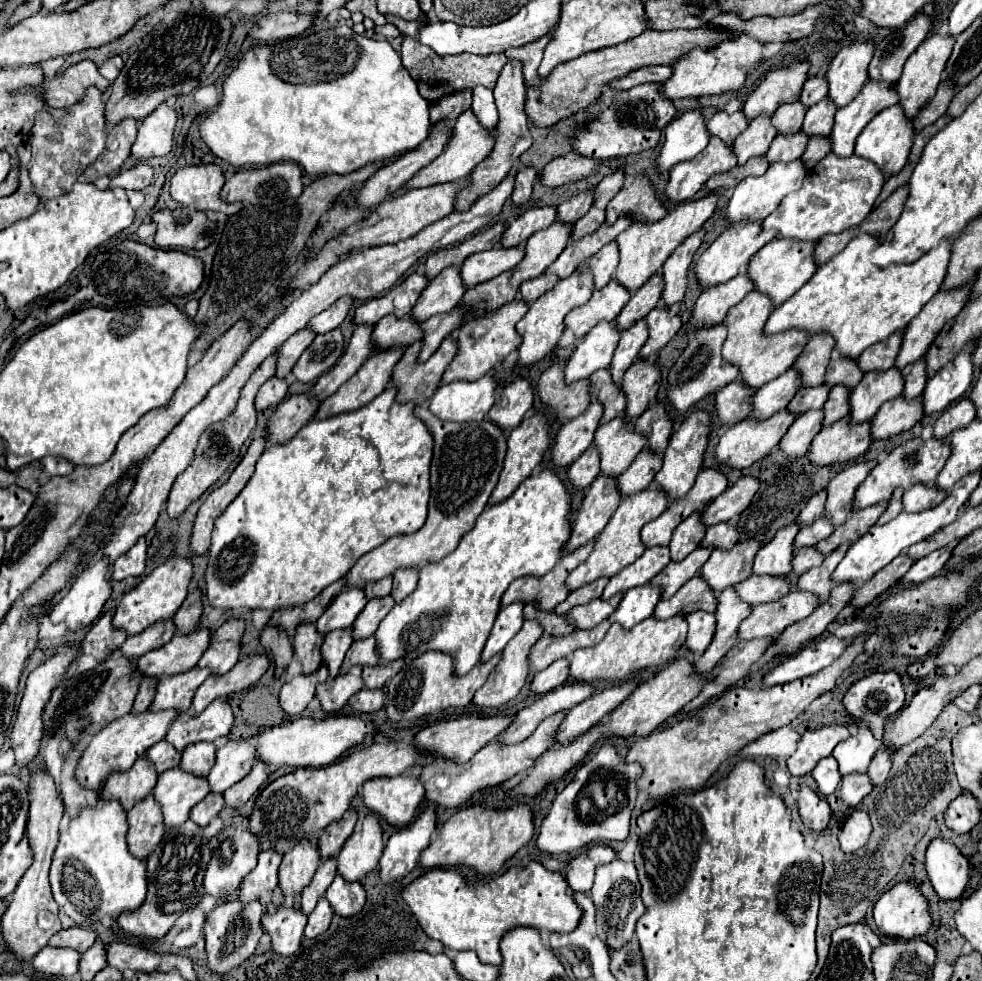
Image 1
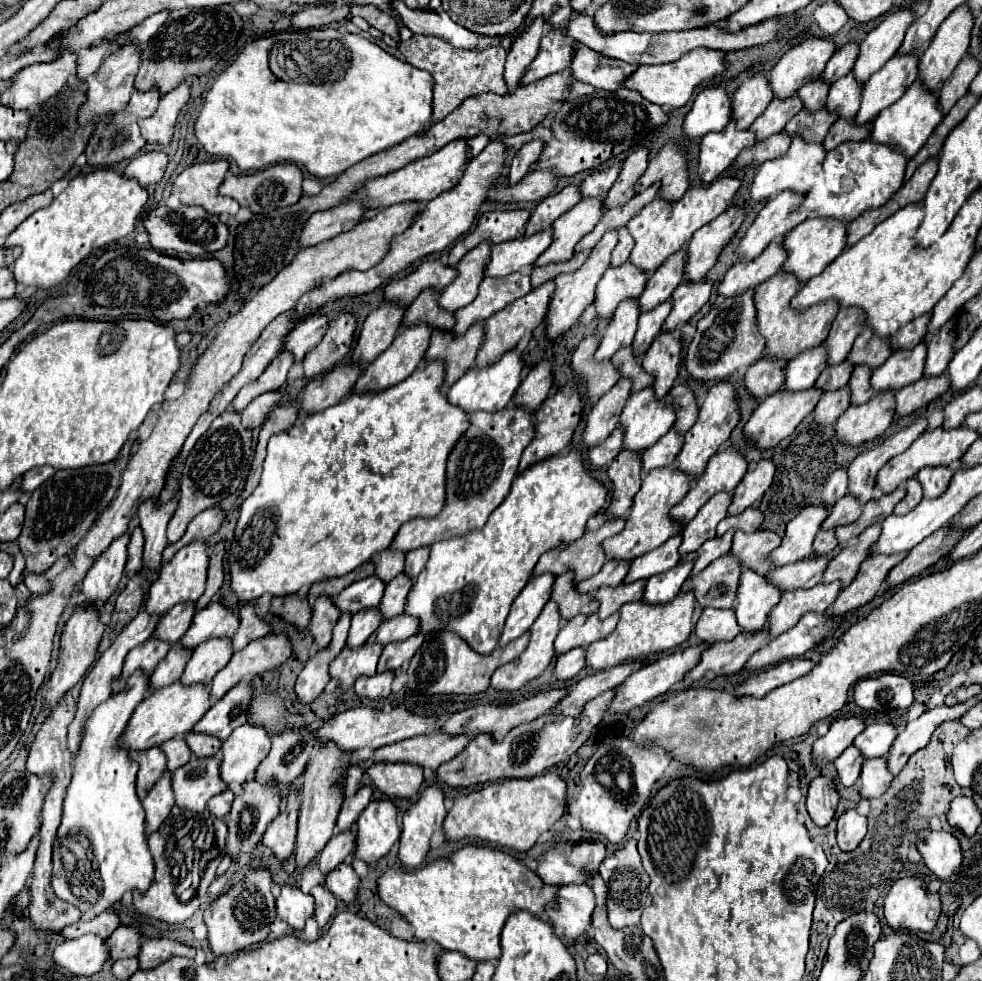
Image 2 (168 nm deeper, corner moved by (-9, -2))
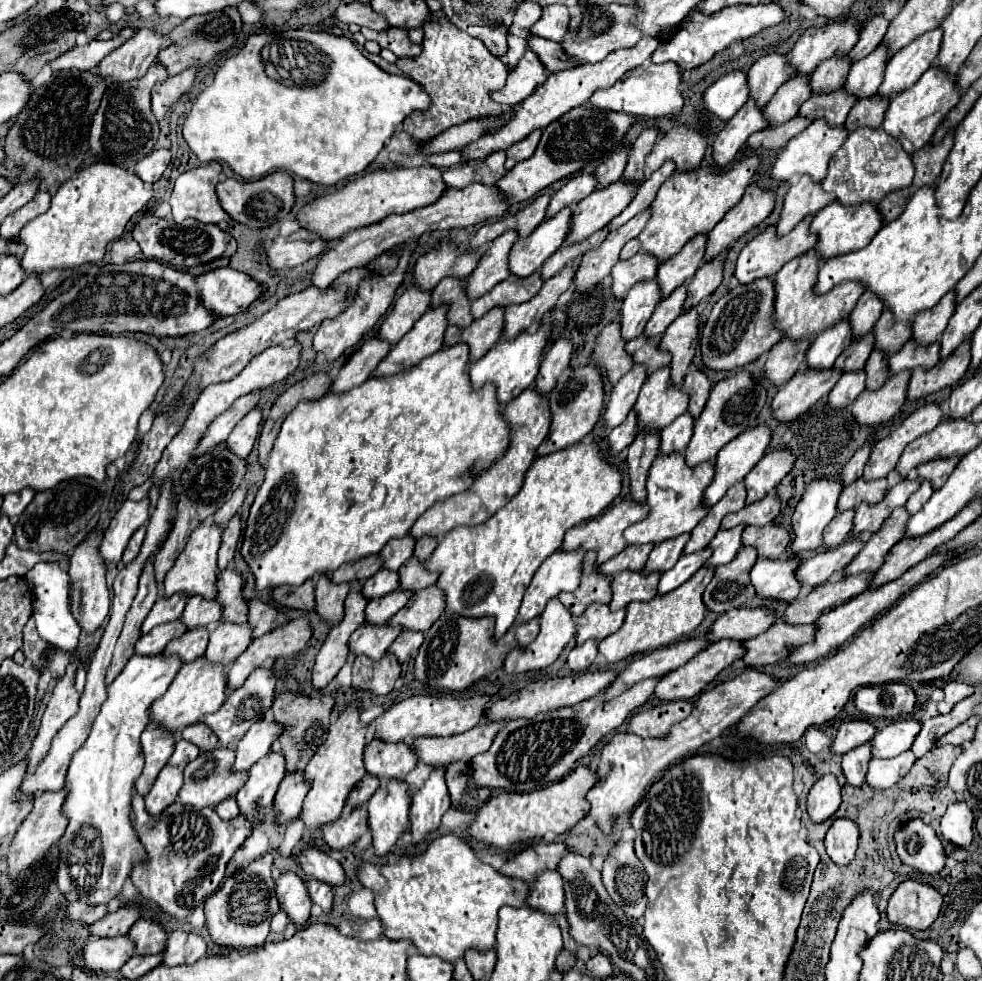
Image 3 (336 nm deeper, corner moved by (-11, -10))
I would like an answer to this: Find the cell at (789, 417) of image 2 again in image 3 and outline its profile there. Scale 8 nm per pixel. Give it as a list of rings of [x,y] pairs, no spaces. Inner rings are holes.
[[[798,370],[774,396],[772,412],[778,420],[790,422],[796,414],[808,410],[808,406],[816,404],[822,396],[826,396],[840,378],[840,370]]]

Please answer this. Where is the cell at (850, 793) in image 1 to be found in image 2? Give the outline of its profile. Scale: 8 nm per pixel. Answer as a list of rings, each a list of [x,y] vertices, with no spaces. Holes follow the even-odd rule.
[[[886,758],[864,760],[858,780],[860,780],[860,796],[862,798],[882,796],[892,782],[890,772],[886,770]]]

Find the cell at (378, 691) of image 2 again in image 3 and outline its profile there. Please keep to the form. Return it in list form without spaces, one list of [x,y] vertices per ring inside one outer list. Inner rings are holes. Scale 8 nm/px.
[[[386,652],[380,660],[358,656],[352,662],[352,688],[370,690],[372,694],[392,692],[400,678],[400,662],[392,652]]]

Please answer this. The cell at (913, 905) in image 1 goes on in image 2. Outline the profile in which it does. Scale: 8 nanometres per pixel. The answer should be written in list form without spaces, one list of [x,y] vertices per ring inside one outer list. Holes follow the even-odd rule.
[[[902,878],[892,884],[884,900],[884,918],[894,930],[932,932],[940,916],[940,898],[920,878]]]

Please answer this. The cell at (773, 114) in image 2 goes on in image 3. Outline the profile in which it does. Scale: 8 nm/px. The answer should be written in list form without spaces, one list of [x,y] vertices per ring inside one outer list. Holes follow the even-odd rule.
[[[796,74],[784,86],[778,88],[778,92],[772,96],[772,100],[766,104],[766,118],[770,124],[782,124],[788,118],[794,118],[802,106],[812,96],[810,88],[810,76]]]

